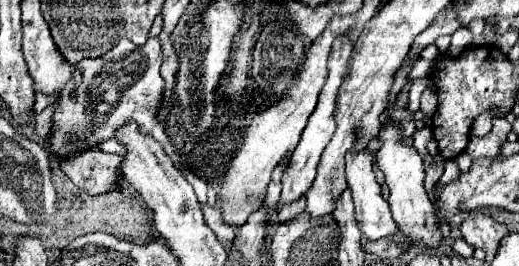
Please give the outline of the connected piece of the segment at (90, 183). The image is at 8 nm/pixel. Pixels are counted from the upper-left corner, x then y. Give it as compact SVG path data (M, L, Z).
M98 148L72 156L70 160L60 160L60 168L64 170L64 174L90 196L112 192L118 188L120 164L122 156L104 154Z

